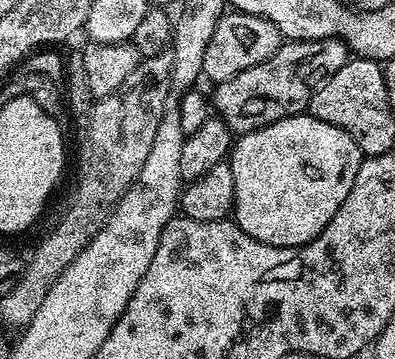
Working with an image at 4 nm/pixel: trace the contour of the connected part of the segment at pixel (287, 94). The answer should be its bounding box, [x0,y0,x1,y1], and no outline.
[212,39,348,136]

